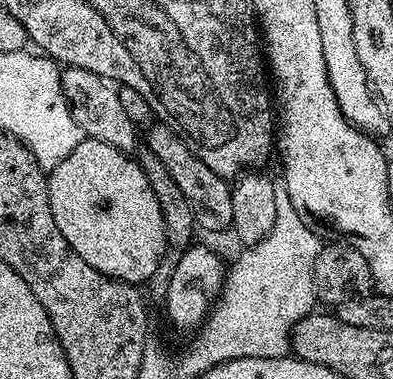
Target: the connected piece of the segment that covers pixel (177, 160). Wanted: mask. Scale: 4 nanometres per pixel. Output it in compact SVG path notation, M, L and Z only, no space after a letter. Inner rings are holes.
M153 125L148 128L149 143L147 149L163 161L163 166L171 177L175 177L175 185L183 189L183 197L187 197L193 202L194 208L199 212L195 223L198 228L205 231L226 231L233 226L233 192L230 184L216 175L193 151L192 147L170 127L164 125Z

